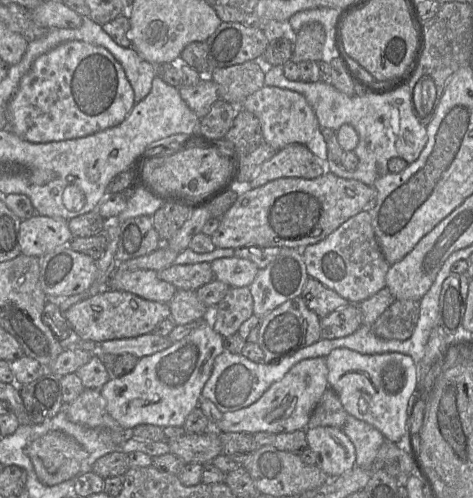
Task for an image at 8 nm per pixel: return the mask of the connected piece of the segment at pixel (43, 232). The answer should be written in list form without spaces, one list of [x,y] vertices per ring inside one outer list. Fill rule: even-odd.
[[[35,214],[20,223],[19,245],[23,255],[40,258],[55,248],[68,245],[72,237],[67,221],[61,218]]]

